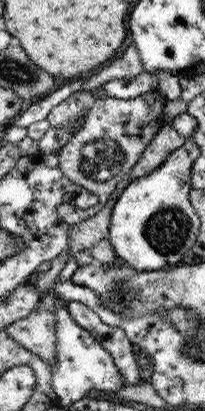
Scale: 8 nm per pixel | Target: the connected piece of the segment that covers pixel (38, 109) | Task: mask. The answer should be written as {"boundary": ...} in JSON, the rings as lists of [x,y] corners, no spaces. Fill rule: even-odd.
{"boundary":[[[80,78],[71,81],[57,90],[54,89],[52,94],[48,94],[46,97],[41,97],[38,101],[31,102],[31,104],[26,106],[25,111],[21,113],[20,117],[18,117],[16,126],[26,129],[32,123],[37,123],[42,119],[46,119],[52,112],[52,108],[62,104],[62,101],[66,98],[70,99],[70,95],[73,95],[74,92],[82,90],[84,82],[86,82],[86,80]]]}

